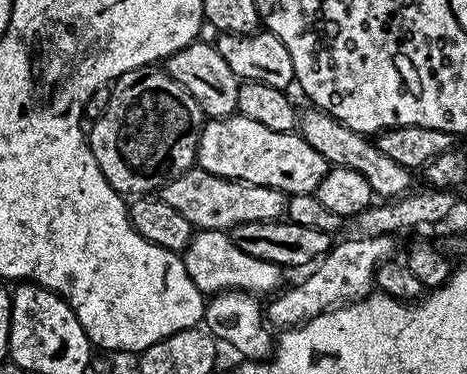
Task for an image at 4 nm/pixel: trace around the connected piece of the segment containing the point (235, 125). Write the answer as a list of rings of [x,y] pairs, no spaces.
[[[238,112],[229,118],[207,118],[204,121],[195,160],[198,169],[213,172],[213,176],[277,188],[288,196],[314,194],[329,169],[325,156],[306,142],[302,134],[273,132],[273,128],[265,128],[257,124],[257,120],[249,120]]]

